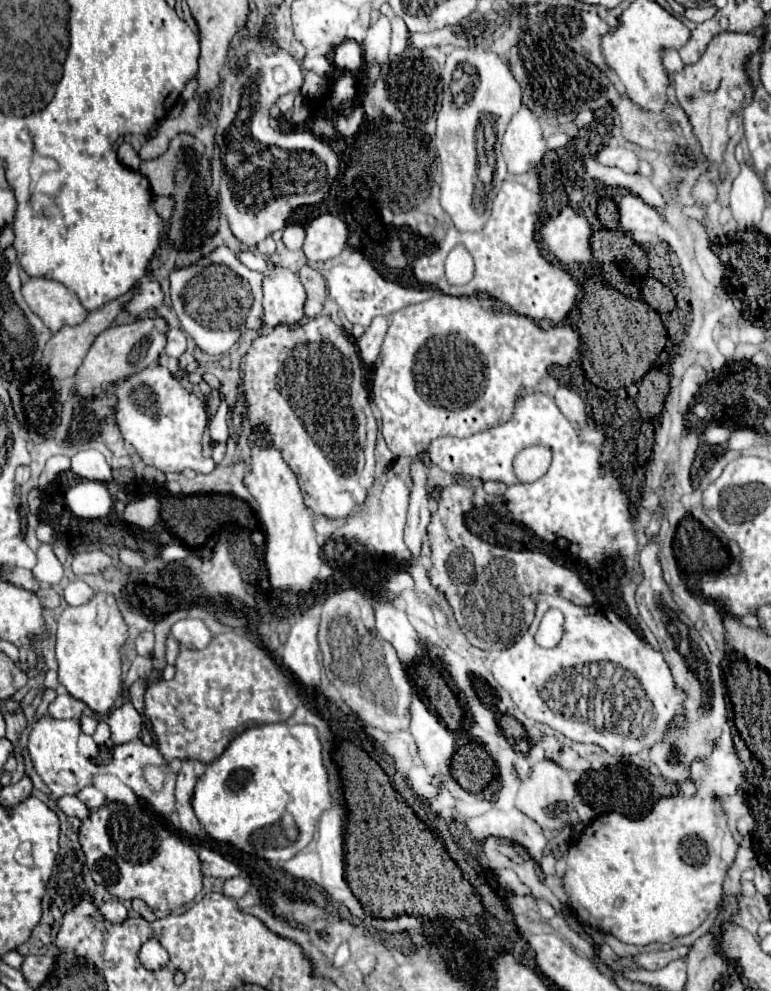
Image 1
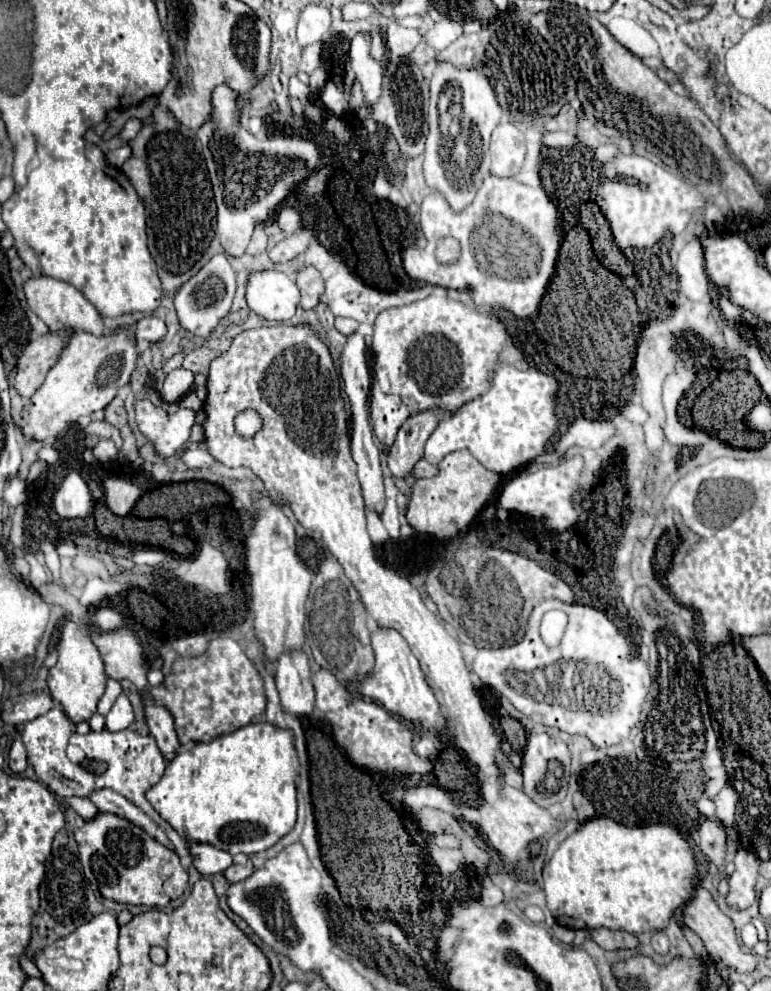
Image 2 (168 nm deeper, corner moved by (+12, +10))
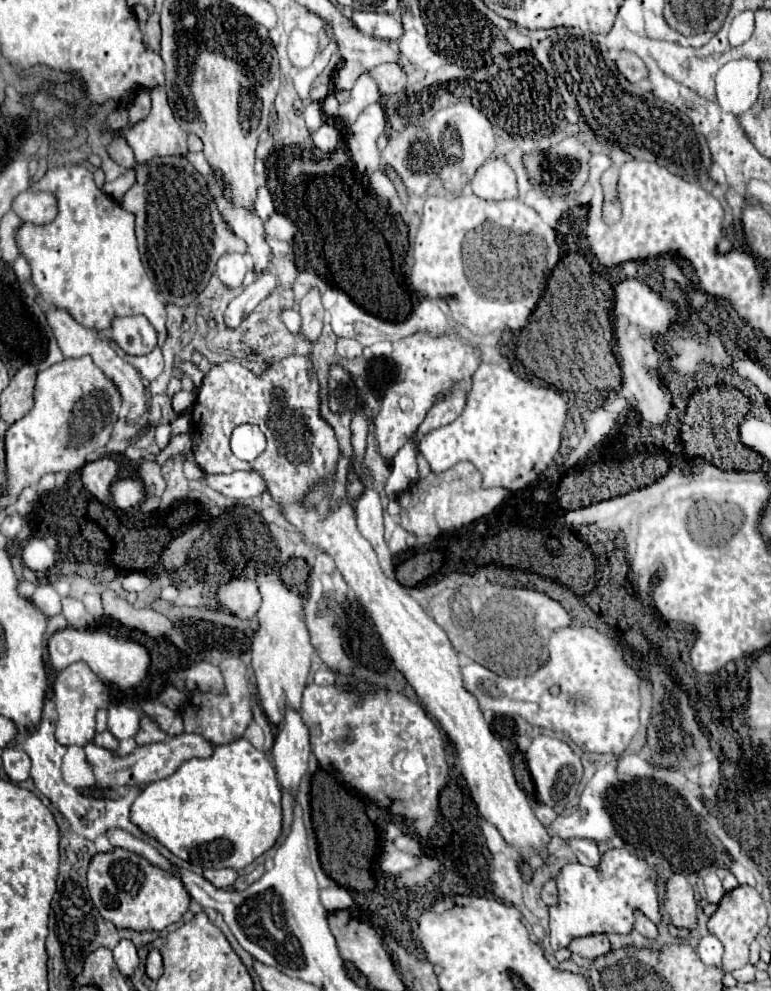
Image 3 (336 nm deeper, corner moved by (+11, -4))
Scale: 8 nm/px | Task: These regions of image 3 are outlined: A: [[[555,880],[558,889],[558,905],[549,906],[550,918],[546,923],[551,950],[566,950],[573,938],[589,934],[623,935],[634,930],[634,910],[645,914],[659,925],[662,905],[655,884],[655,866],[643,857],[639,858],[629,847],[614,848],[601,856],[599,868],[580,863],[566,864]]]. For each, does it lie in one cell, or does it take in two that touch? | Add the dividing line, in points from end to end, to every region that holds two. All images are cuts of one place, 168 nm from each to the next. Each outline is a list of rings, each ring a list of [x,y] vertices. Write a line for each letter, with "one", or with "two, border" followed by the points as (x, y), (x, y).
A: one

